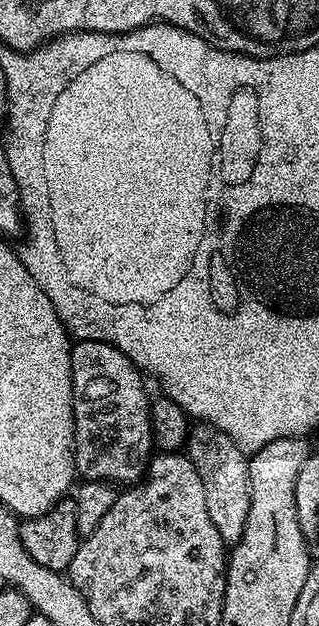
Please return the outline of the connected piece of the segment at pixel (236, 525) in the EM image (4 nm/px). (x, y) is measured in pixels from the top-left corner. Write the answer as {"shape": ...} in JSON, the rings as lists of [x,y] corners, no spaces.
{"shape":[[[198,423],[195,426],[195,429],[193,426],[189,430],[184,453],[189,457],[192,467],[196,467],[196,471],[200,475],[200,483],[204,483],[204,500],[208,502],[208,516],[212,518],[212,523],[216,523],[216,531],[220,531],[222,542],[228,547],[232,547],[244,533],[244,523],[248,519],[248,503],[250,502],[248,467],[250,462],[247,454],[242,453],[240,447],[236,447],[236,443],[232,443],[232,439],[228,439],[228,435],[224,435],[224,431],[205,423]]]}

